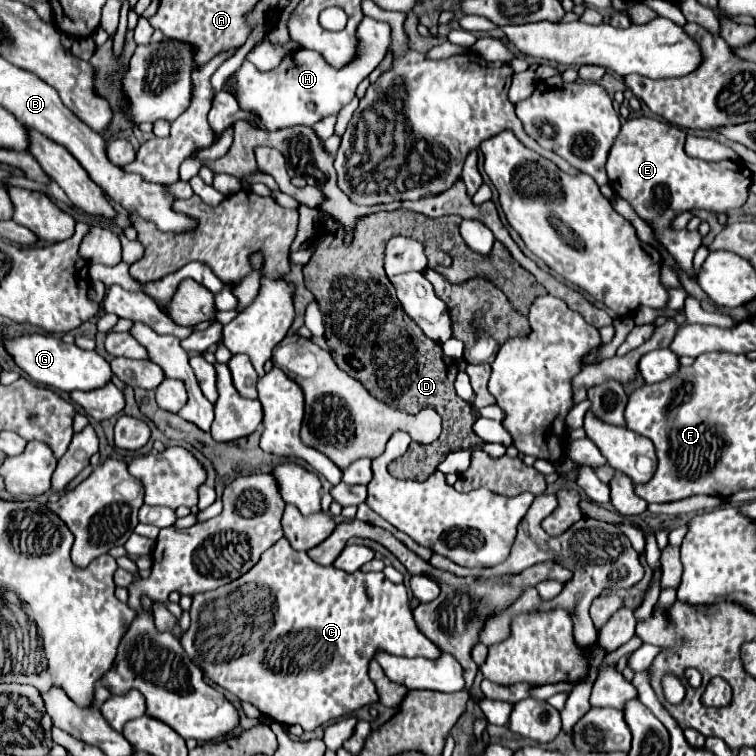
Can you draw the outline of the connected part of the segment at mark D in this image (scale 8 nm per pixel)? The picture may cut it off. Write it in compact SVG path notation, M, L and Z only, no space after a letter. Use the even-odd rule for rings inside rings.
M405 208L393 212L375 212L357 220L353 230L353 242L345 244L343 234L335 232L343 230L343 226L335 224L335 220L329 218L327 226L319 226L313 242L311 260L303 266L305 286L315 296L323 312L325 340L339 368L363 382L363 386L375 398L391 404L397 410L417 414L423 408L433 408L443 418L443 432L433 444L419 444L419 448L409 448L405 454L405 464L397 464L397 460L389 464L389 472L401 480L427 480L449 452L481 444L481 438L471 428L477 420L473 408L455 394L453 382L459 372L455 362L445 364L441 346L421 334L421 328L409 316L401 314L403 318L397 320L397 310L401 310L399 300L383 270L383 252L389 238L397 236L399 230L401 236L417 236L417 240L425 244L425 254L429 258L427 268L441 272L441 276L445 276L453 284L461 284L475 276L491 280L497 288L505 292L513 308L521 314L529 312L533 298L547 294L547 290L533 278L533 274L529 274L513 260L513 256L505 246L501 246L501 242L495 242L495 248L489 256L469 250L469 246L465 246L459 234L459 222L461 216L427 218ZM441 254L447 254L451 262L439 264ZM401 340L407 342L403 346L397 346ZM347 358L361 360L363 370L355 370L347 362Z

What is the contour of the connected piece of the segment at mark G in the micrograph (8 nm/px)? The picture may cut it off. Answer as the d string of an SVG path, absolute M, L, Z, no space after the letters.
M23 334L17 338L1 338L1 344L5 346L7 354L15 360L15 364L25 370L37 384L57 388L63 392L73 390L93 390L101 388L103 382L111 380L113 372L109 362L99 356L97 352L81 350L75 344L65 344L57 336L45 336L45 334Z

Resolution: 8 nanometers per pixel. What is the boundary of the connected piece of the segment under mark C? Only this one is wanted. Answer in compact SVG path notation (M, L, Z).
M281 538L273 548L263 552L261 560L247 574L237 578L235 582L231 582L227 586L221 586L217 590L211 590L211 592L195 594L193 596L193 606L191 606L189 614L191 614L191 628L181 636L181 644L187 650L189 658L203 670L203 674L209 680L213 680L217 686L233 692L239 700L251 702L253 706L257 706L261 710L261 714L269 716L271 720L275 720L279 724L285 724L285 726L299 724L303 730L315 730L317 726L321 726L321 724L325 724L329 720L335 720L339 716L349 716L349 714L353 714L355 710L359 710L363 706L371 706L371 704L379 702L379 694L375 690L375 684L371 682L371 678L367 674L369 662L371 662L371 658L375 656L377 650L389 652L393 656L405 656L405 658L423 656L423 658L435 660L435 658L441 656L441 650L417 628L417 624L413 620L413 614L411 614L409 596L407 596L407 590L405 590L403 584L389 582L383 576L383 572L369 572L369 574L365 574L365 572L357 570L353 574L345 574L343 570L337 570L333 566L329 566L329 568L321 566L321 564L313 562L307 552L295 552L285 538Z

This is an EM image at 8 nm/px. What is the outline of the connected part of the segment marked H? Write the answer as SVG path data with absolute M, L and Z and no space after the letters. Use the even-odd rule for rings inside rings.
M363 16L355 36L359 42L357 54L343 68L333 68L325 62L321 54L301 48L297 52L287 54L277 68L267 72L257 70L251 62L243 62L241 68L231 74L229 82L225 82L225 90L235 94L241 110L247 114L253 112L267 130L313 126L325 116L339 114L339 110L353 100L359 82L367 78L385 58L385 52L391 44L391 26L387 22Z

